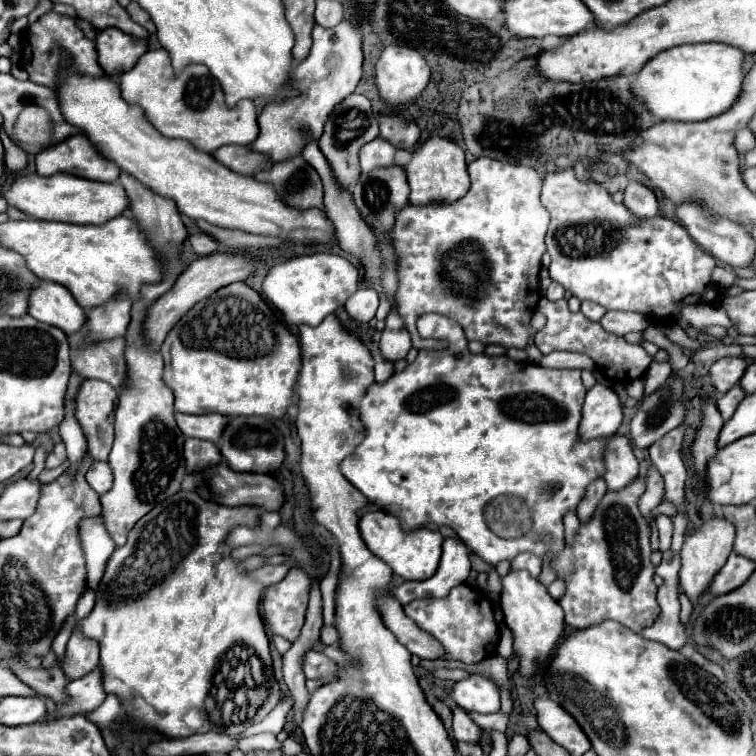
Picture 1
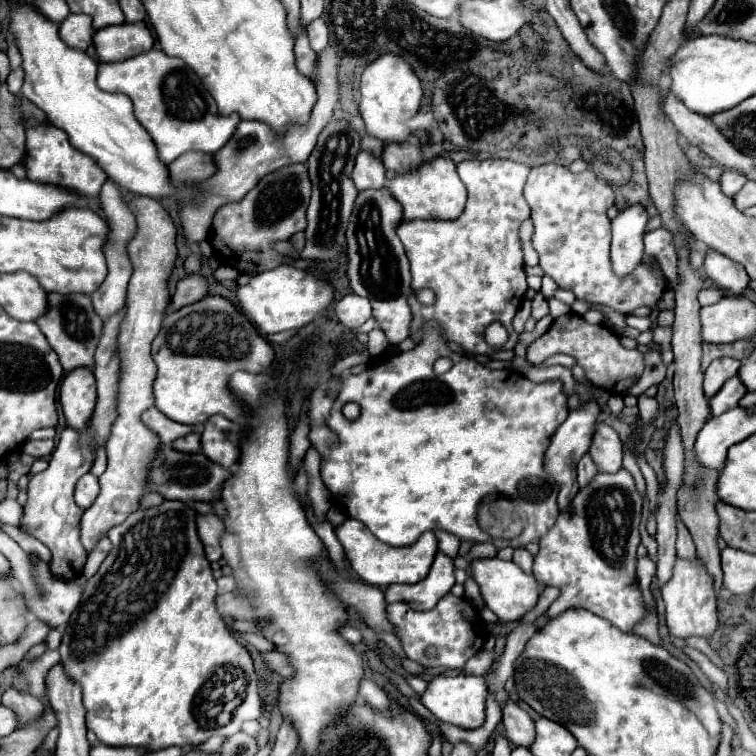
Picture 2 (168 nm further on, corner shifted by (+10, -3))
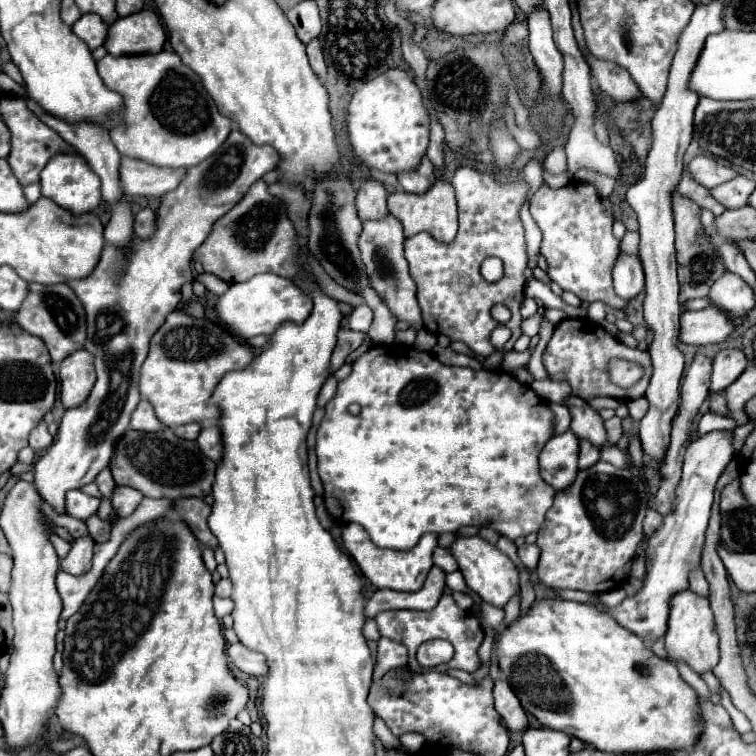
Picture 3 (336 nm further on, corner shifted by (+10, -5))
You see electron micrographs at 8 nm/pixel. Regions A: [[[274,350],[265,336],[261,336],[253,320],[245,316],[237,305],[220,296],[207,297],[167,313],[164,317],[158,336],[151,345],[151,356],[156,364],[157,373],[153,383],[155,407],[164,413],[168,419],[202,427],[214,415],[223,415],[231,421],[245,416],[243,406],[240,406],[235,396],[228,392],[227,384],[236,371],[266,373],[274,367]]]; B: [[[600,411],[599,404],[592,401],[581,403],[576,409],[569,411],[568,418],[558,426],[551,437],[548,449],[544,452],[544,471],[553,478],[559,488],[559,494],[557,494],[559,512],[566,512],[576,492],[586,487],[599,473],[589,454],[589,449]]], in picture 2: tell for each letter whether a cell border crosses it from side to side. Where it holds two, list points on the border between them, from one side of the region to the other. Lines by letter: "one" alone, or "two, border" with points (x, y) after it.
A: one
B: two, border (588, 453), (577, 462), (576, 466), (576, 482), (580, 488)

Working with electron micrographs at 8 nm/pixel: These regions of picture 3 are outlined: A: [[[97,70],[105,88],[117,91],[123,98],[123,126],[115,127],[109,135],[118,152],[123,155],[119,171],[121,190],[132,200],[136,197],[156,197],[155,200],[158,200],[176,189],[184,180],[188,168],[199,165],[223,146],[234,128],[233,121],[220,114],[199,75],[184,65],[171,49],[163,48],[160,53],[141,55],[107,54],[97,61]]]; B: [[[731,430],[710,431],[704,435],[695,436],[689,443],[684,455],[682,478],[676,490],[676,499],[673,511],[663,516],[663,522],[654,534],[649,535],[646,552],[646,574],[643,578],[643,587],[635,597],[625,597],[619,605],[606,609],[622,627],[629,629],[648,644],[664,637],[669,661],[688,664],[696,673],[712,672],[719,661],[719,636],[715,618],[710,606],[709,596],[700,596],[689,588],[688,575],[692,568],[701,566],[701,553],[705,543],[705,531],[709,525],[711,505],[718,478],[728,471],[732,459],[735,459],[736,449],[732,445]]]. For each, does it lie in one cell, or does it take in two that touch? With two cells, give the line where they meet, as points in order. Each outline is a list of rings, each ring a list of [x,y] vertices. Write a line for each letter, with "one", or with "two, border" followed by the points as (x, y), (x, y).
A: two, border (123, 156), (131, 156), (134, 159), (141, 159), (160, 167), (183, 167), (186, 170)
B: two, border (688, 588), (674, 592), (668, 600), (667, 628), (664, 636)

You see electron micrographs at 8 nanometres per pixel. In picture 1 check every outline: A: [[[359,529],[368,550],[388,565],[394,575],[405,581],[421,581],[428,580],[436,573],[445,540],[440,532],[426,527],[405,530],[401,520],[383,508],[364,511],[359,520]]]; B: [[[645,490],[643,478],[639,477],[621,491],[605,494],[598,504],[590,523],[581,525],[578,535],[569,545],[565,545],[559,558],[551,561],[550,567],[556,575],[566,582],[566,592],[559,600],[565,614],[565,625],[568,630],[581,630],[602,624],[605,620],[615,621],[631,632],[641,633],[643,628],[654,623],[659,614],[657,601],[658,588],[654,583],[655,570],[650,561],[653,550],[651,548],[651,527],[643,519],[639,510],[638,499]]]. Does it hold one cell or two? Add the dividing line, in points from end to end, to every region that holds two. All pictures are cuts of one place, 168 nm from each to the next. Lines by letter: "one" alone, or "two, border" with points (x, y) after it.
A: one
B: one

